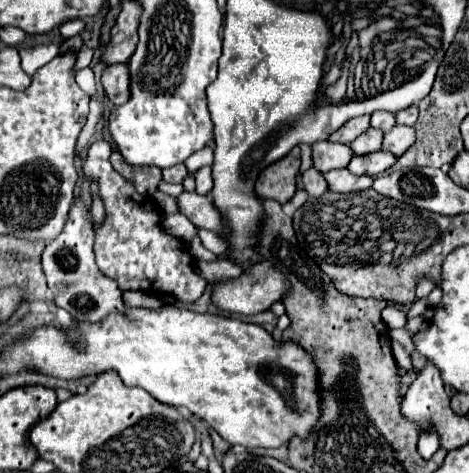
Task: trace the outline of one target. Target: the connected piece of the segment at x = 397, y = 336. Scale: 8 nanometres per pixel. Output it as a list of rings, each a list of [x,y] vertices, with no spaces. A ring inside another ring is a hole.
[[[398,328],[390,330],[389,334],[390,338],[400,342],[405,347],[410,357],[412,357],[414,346],[408,331],[405,328]]]

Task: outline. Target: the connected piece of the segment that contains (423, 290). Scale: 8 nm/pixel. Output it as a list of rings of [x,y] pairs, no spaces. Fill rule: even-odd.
[[[424,276],[424,278],[418,278],[418,280],[416,280],[416,296],[418,296],[418,298],[426,298],[426,296],[434,290],[434,286],[436,286],[436,284],[434,284],[434,280],[430,280],[430,278],[426,278],[426,276]]]

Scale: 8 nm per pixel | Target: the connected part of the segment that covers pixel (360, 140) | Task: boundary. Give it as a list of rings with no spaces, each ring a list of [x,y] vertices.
[[[368,128],[366,134],[358,136],[358,138],[350,144],[350,148],[354,150],[354,154],[370,154],[370,152],[376,152],[376,150],[380,150],[380,146],[382,146],[382,136],[384,136],[382,130]]]

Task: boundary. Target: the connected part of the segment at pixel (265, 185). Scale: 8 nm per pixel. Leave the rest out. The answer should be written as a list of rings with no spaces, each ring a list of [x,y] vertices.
[[[294,146],[282,160],[270,164],[256,180],[260,198],[272,198],[280,204],[290,202],[296,192],[296,174],[300,168],[300,148]]]

